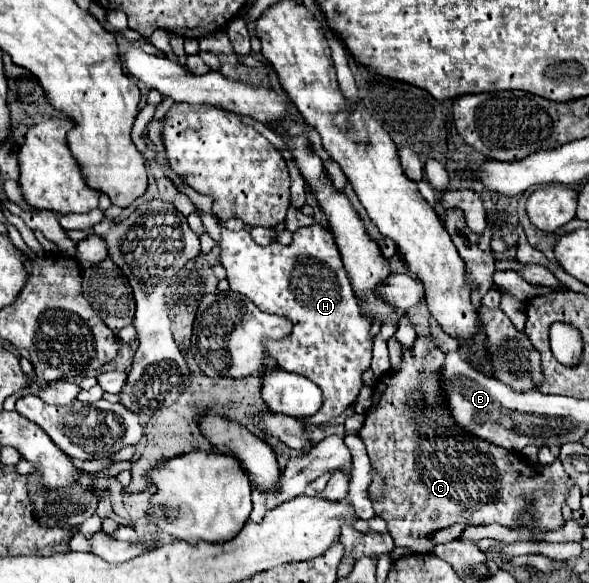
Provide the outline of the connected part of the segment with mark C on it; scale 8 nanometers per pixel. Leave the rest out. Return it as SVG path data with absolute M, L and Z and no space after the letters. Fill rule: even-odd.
M418 335L412 349L402 349L402 363L398 365L398 369L392 369L390 373L378 379L372 395L372 407L370 411L366 411L366 421L358 431L358 437L364 441L368 449L372 467L384 481L382 495L368 495L368 499L372 501L374 513L388 523L388 531L396 547L406 547L414 553L428 551L428 535L444 529L444 521L470 525L500 523L504 527L518 529L516 519L524 509L528 509L536 519L528 527L542 531L560 529L564 525L560 509L566 503L568 495L568 489L564 485L568 481L568 475L562 463L556 459L552 465L542 467L542 473L538 473L532 469L528 461L514 457L514 453L504 451L502 447L496 447L484 439L476 439L476 435L468 435L468 431L458 427L444 407L446 393L442 389L440 379L444 351L430 343L432 337ZM542 481L552 481L554 489L550 493L546 493L546 489L540 491Z

